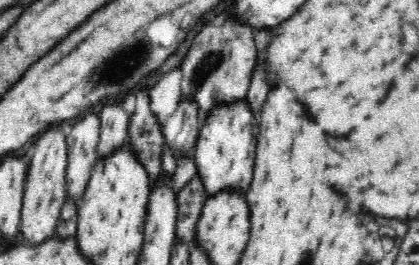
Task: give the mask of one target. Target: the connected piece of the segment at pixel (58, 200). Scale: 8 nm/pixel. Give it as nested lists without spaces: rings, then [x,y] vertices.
[[[51,126],[47,128],[37,141],[35,150],[28,166],[22,209],[20,212],[21,244],[29,242],[33,246],[43,244],[55,234],[57,220],[66,200],[66,170],[67,170],[67,141],[65,126]]]

